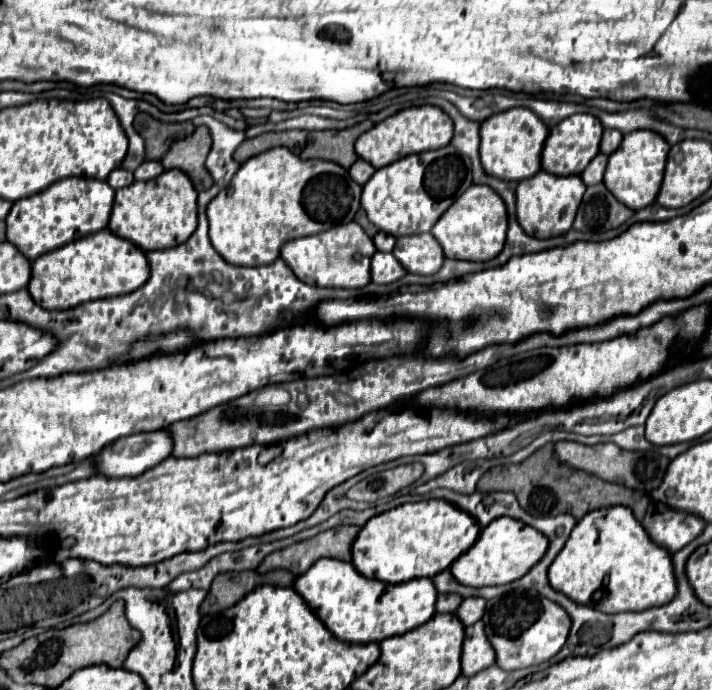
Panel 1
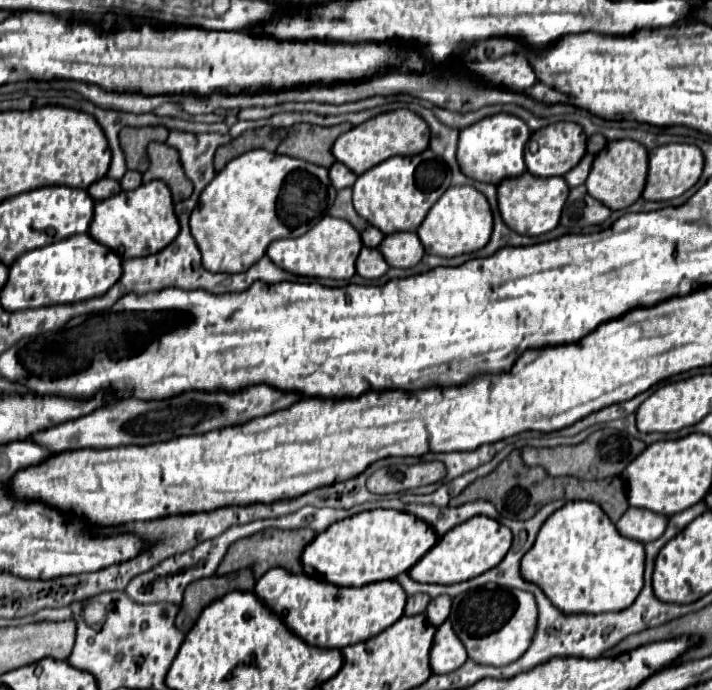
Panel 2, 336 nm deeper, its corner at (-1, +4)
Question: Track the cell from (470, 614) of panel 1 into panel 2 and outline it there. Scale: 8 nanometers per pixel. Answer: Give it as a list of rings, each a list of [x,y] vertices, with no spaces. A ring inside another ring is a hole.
[[[437,596],[435,600],[431,600],[425,610],[425,618],[429,620],[429,624],[441,626],[449,616],[449,604],[451,604],[449,596]]]

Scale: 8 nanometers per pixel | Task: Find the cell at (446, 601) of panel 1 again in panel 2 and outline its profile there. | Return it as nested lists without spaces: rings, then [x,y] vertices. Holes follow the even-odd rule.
[[[413,594],[407,598],[405,604],[405,614],[413,616],[413,614],[423,614],[425,612],[425,604],[429,604],[429,596],[427,594]]]

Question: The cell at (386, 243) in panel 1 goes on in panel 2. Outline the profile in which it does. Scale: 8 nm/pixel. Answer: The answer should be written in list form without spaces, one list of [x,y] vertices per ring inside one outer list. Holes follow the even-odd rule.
[[[367,226],[367,230],[361,234],[361,238],[363,238],[363,244],[365,244],[365,246],[377,248],[379,242],[381,242],[381,238],[383,238],[383,234],[377,232],[373,226]]]

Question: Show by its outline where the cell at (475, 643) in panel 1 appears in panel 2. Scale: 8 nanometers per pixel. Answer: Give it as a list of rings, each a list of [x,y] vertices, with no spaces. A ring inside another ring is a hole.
[[[445,620],[433,638],[433,646],[429,650],[429,664],[433,674],[445,674],[451,670],[457,670],[467,660],[465,648],[461,648],[461,642],[457,640],[449,620]]]

